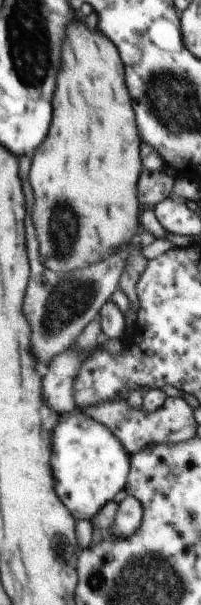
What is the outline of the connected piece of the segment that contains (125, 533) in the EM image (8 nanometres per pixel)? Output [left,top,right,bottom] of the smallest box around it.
[107,495,144,541]

